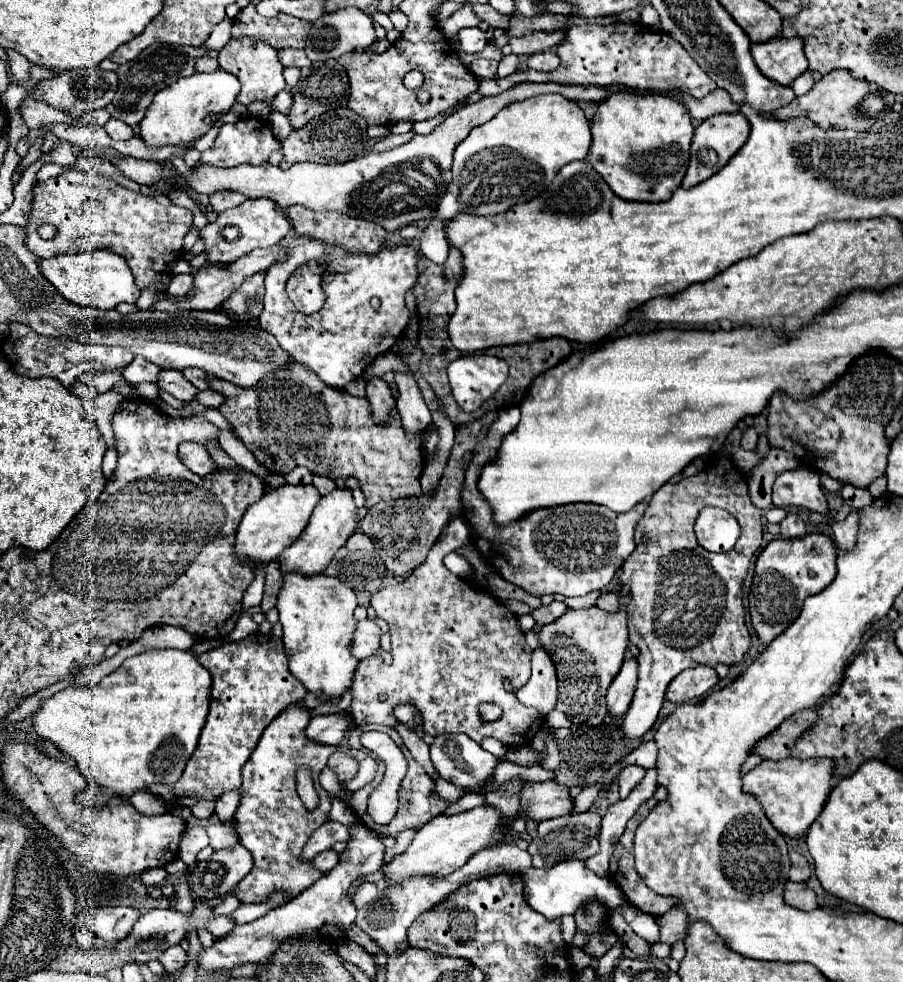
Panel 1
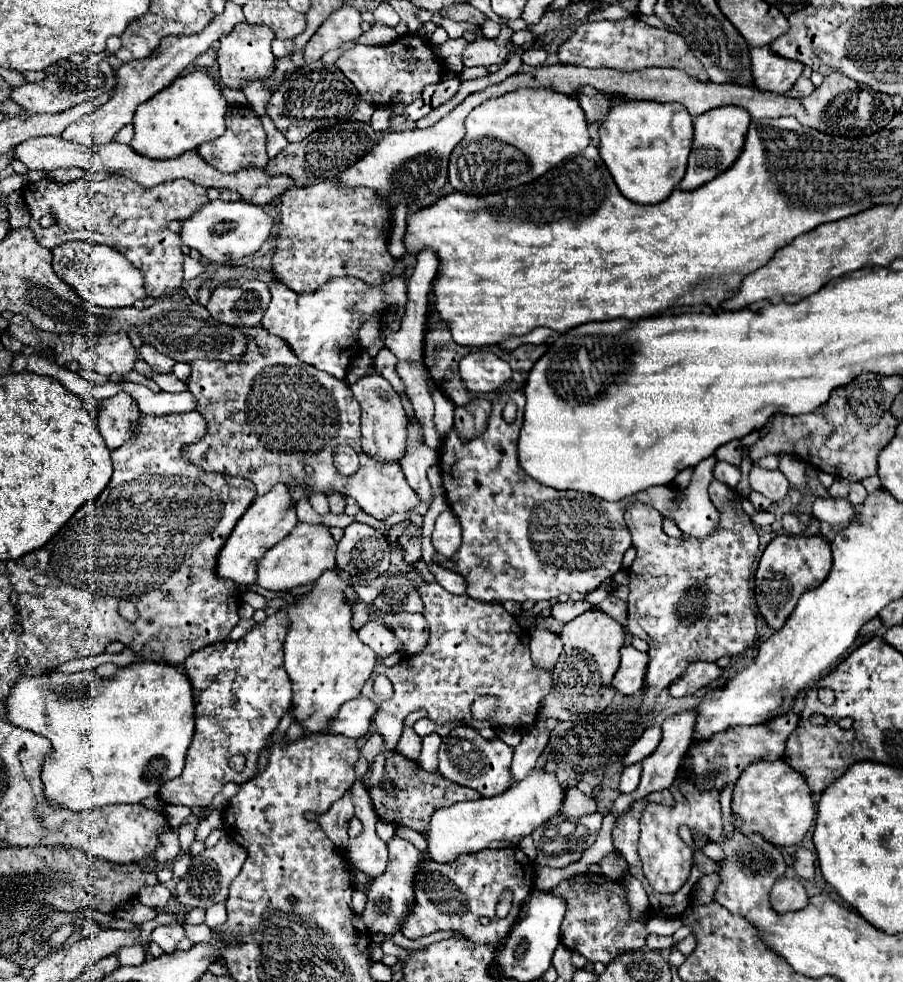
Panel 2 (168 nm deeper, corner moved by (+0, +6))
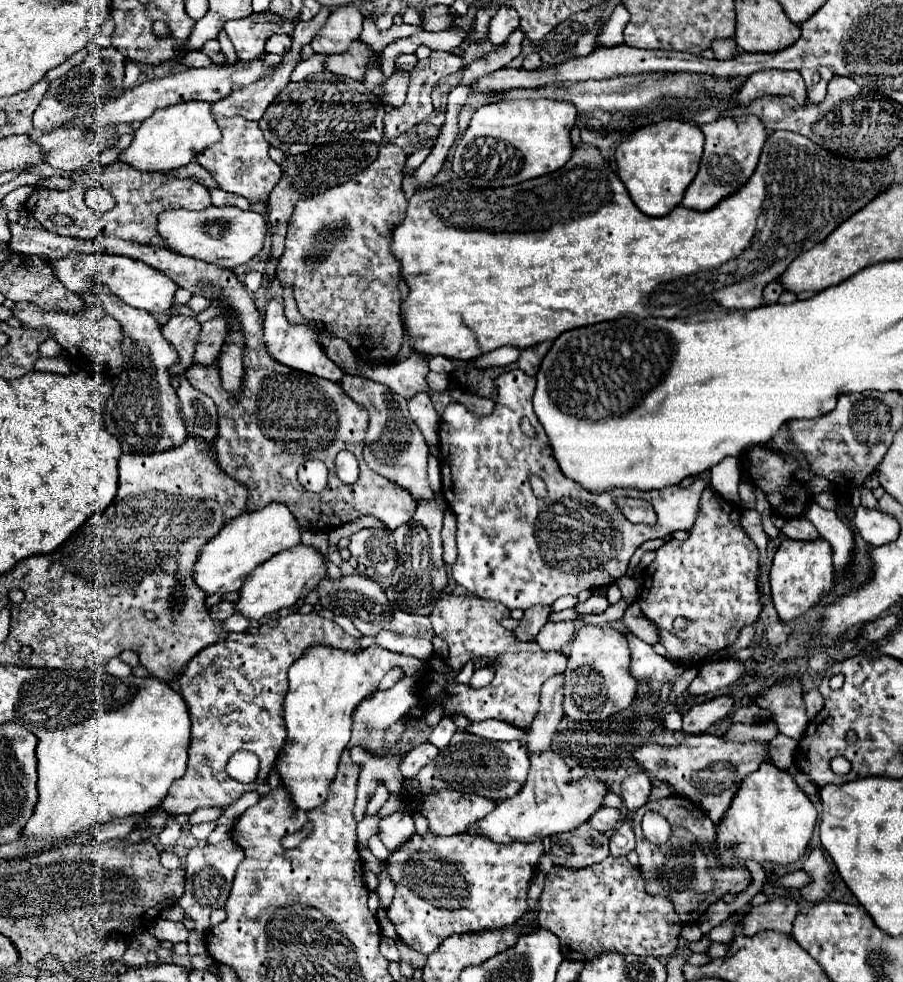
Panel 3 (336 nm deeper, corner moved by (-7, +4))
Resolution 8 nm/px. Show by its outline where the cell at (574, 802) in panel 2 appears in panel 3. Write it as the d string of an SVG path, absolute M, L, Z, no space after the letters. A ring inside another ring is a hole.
M601 807L601 809L597 809L597 813L593 813L593 819L589 819L587 823L589 823L593 829L601 831L601 833L609 833L609 831L615 827L615 823L621 821L621 817L623 817L623 815L621 815L619 809Z

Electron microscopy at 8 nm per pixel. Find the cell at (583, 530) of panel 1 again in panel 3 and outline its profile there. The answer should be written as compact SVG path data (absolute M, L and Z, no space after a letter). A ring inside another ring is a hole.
M515 369L515 371L509 371L509 373L499 375L499 377L495 379L495 387L497 387L497 391L499 391L499 399L495 401L495 409L493 409L491 415L477 419L477 417L471 417L471 413L469 413L461 403L449 403L449 405L445 407L443 417L441 417L441 423L439 423L439 449L441 449L439 461L441 461L443 497L445 497L447 505L449 505L449 509L455 511L455 517L457 517L457 549L459 549L459 555L457 555L457 561L455 561L455 565L453 565L453 579L455 579L461 587L465 587L469 593L473 593L473 595L477 595L477 597L481 597L481 599L499 601L499 603L503 603L507 609L517 609L517 607L519 607L519 609L529 609L529 607L533 607L533 605L553 605L553 603L555 603L559 597L563 597L563 595L579 595L581 591L589 591L589 589L597 589L597 587L607 587L607 585L615 583L619 577L625 575L625 571L627 571L627 567L629 567L629 561L631 561L635 549L637 549L641 543L645 543L645 541L649 541L649 539L665 539L665 537L669 537L669 535L675 533L675 531L681 531L681 529L683 529L683 531L689 531L689 529L693 527L693 521L697 519L697 511L699 511L699 503L701 503L701 493L703 493L703 491L707 489L707 485L709 485L707 479L697 477L689 487L673 485L673 487L667 487L665 493L663 493L663 489L661 489L661 491L609 489L609 491L605 491L605 493L601 493L601 495L597 495L597 493L587 493L581 485L573 483L571 479L567 479L567 477L559 471L559 467L557 467L557 463L555 463L555 459L553 459L553 455L551 455L551 447L549 447L547 435L543 433L543 427L541 427L541 423L537 421L537 417L535 417L535 413L533 413L533 407L531 407L531 397L533 397L533 391L535 391L535 377L529 377L529 375L525 375L525 373L521 373L521 371ZM521 417L529 417L529 421L531 421L533 427L537 429L537 431L535 431L535 437L523 435L523 431L521 431L521 427L519 427ZM531 475L537 475L537 477L541 477L541 479L545 481L545 485L547 485L547 497L545 497L545 499L539 499L539 497L533 495L531 485L529 485L529 477L531 477ZM617 497L639 497L639 499L649 501L649 503L655 507L655 513L657 513L657 523L655 523L655 527L649 527L649 525L633 525L633 523L629 523L629 521L623 517L623 513L619 511L619 507L615 505L615 499L617 499Z

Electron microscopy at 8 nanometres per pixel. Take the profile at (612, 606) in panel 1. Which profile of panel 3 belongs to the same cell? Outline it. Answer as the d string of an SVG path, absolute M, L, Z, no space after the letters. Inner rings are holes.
M631 603L623 615L623 625L627 627L629 633L633 633L635 637L639 637L645 643L657 643L657 629L647 621L647 617L641 613L637 603Z

